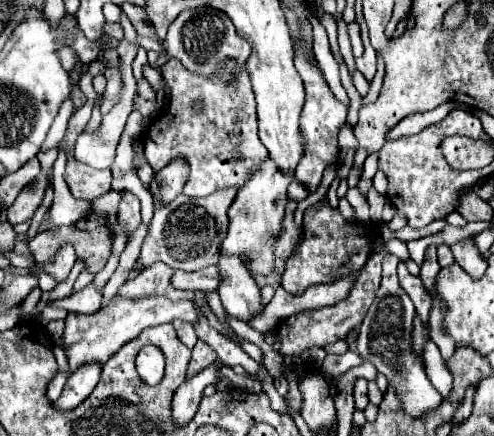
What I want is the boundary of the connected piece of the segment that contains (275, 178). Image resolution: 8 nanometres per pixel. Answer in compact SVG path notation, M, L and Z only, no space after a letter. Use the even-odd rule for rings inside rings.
M271 159L261 165L255 165L249 173L247 183L239 189L231 209L229 209L229 231L221 253L225 255L245 255L251 257L251 269L269 275L273 271L273 237L281 233L281 219L287 205L287 187L293 181L293 175L285 175Z

